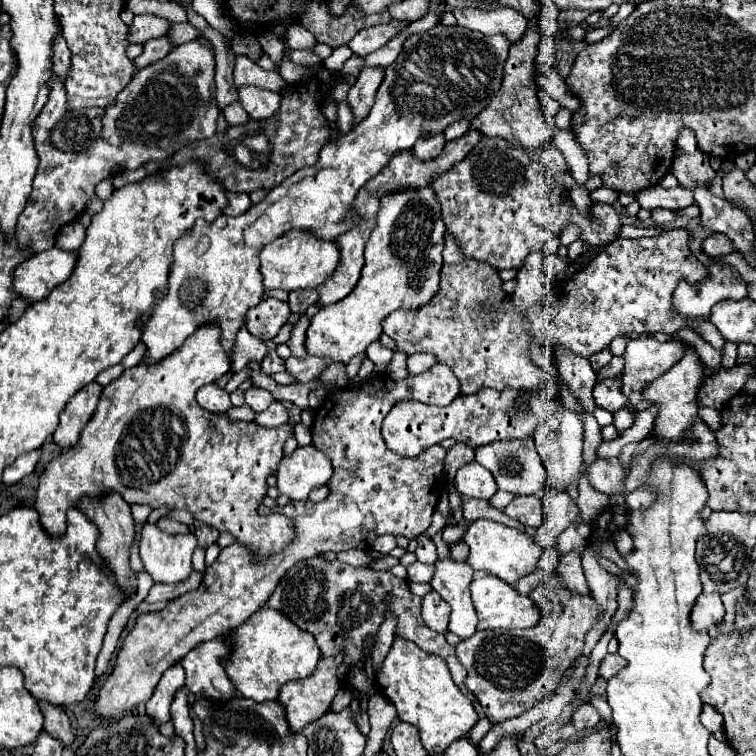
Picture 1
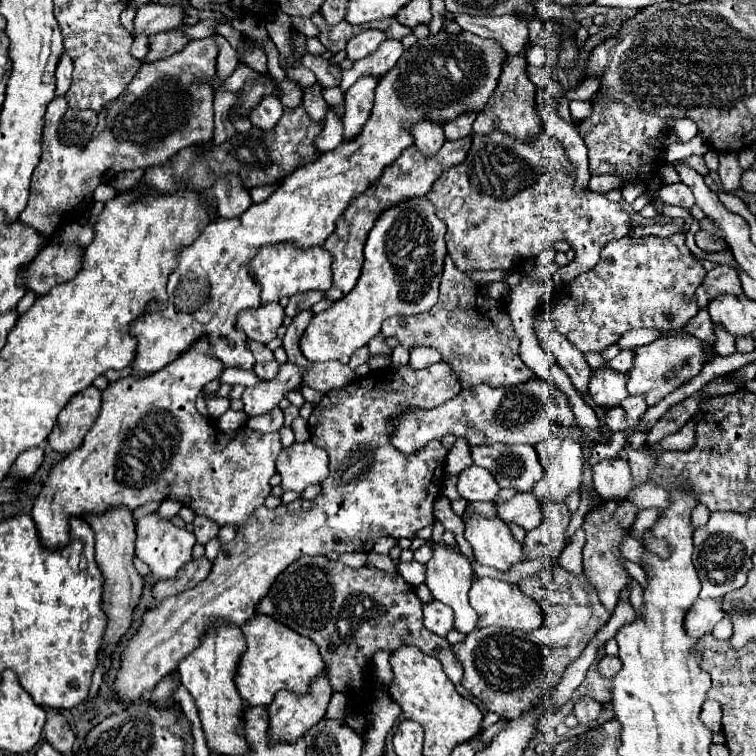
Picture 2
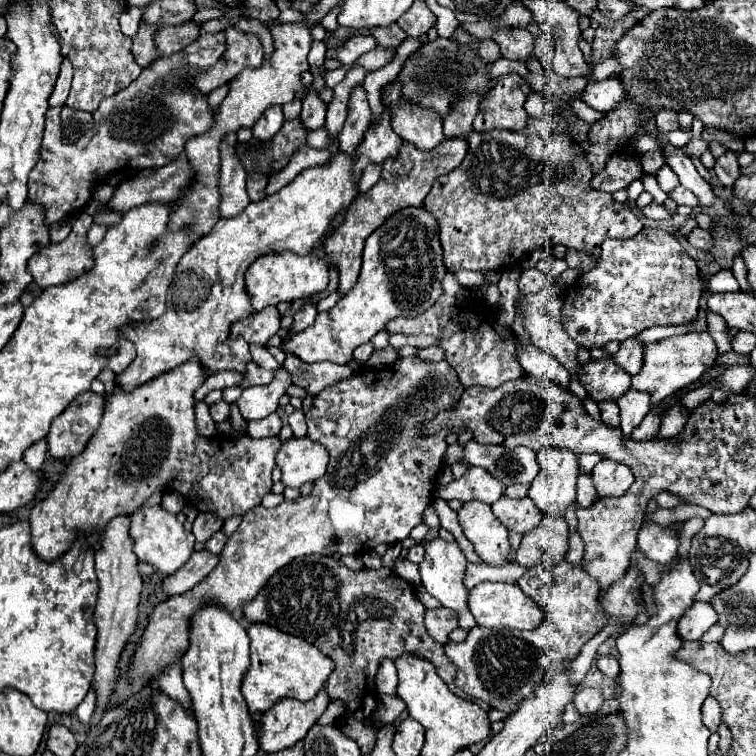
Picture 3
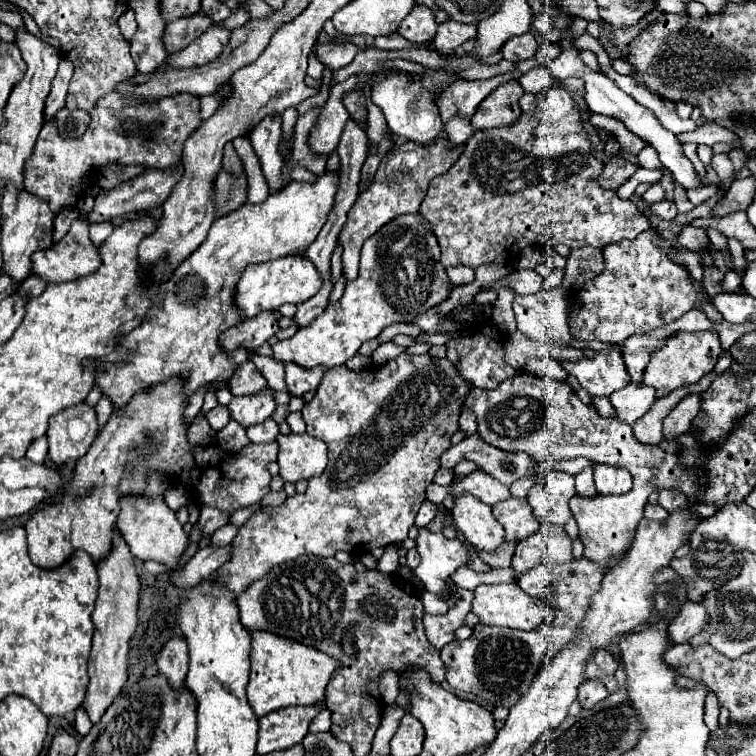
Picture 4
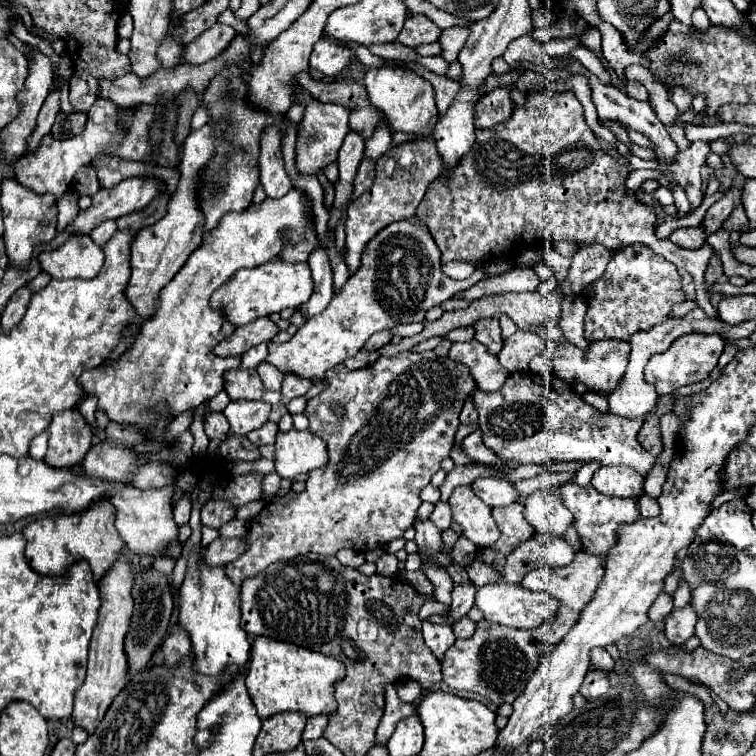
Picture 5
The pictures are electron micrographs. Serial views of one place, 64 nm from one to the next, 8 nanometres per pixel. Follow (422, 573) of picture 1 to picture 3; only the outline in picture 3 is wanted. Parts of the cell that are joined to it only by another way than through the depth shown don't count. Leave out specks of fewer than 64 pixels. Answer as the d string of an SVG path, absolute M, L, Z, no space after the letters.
M398 560L396 566L394 566L394 570L396 570L406 582L410 582L412 586L420 586L420 584L422 584L418 564L414 564L414 562L410 562L410 560Z

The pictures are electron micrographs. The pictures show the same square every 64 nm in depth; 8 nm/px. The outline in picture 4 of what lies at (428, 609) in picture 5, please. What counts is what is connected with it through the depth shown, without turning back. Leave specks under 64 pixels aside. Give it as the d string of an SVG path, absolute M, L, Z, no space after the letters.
M426 590L420 594L420 600L424 604L426 614L446 614L448 612L448 606L444 606L444 602L440 602L440 598L436 598L434 594L428 594Z

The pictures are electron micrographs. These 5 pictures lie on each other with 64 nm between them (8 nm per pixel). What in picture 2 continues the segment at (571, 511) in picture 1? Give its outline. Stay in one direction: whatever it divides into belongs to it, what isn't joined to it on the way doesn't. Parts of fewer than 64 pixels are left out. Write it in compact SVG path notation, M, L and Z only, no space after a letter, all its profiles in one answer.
M550 500L542 504L542 510L544 510L542 524L536 530L528 532L524 538L526 560L544 556L556 562L564 548L564 534L572 518L572 512L564 502L550 502Z

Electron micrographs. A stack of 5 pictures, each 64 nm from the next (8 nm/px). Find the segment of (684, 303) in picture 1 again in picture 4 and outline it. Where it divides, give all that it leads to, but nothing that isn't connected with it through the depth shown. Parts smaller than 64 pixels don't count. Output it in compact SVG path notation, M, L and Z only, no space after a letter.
M726 272L724 274L724 278L720 280L720 288L724 290L724 292L736 292L738 288L742 286L742 278L736 274L736 272Z

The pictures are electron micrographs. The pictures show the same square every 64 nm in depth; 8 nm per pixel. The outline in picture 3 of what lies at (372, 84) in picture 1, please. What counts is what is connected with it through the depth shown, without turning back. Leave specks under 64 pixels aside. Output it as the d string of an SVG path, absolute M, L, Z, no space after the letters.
M358 84L350 92L348 118L344 122L342 132L338 134L340 150L348 150L348 154L352 154L352 150L364 138L364 130L368 128L370 120L372 120L372 112L370 112L370 104L368 104L368 96L366 96L366 90L364 90L364 84Z

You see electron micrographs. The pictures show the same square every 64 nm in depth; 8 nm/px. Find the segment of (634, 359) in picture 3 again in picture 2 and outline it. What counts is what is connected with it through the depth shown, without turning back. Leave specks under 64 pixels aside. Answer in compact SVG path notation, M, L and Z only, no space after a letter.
M622 350L616 358L608 362L608 366L616 372L628 372L628 366L632 366L632 350Z

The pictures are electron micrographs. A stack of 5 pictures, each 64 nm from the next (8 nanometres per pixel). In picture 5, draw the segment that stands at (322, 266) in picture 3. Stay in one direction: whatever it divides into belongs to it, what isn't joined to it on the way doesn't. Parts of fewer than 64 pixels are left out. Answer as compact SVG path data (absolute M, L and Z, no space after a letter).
M272 260L254 268L240 270L230 282L226 282L214 296L212 306L220 306L220 310L226 310L226 316L234 326L244 326L252 322L254 318L268 316L272 312L280 312L282 308L298 308L312 296L314 280L312 270L306 262L288 264L284 260Z

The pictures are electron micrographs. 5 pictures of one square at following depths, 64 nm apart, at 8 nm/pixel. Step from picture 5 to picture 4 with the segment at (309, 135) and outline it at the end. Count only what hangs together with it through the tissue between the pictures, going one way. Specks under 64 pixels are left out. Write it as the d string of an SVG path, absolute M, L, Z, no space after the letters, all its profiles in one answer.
M348 78L344 84L336 84L336 90L330 92L328 102L322 106L322 114L318 118L318 124L314 126L314 130L310 132L310 140L308 146L318 152L318 154L330 154L336 150L340 134L344 130L346 120L350 118L342 98L356 90L358 86L358 78Z

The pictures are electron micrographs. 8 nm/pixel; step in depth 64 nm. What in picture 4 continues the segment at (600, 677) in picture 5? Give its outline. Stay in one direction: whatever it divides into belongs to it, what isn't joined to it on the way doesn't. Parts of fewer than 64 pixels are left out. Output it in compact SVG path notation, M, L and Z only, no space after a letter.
M588 680L588 682L584 682L584 684L580 684L580 688L578 688L578 702L580 702L580 706L584 708L584 710L590 710L590 708L594 708L598 702L602 702L604 698L608 696L608 692L606 692L606 688L604 688L604 684L600 682L600 680Z

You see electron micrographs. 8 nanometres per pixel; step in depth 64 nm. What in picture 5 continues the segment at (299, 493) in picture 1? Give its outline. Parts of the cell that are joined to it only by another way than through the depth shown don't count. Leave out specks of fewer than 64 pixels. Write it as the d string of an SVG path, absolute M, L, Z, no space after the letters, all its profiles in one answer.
M292 428L290 432L278 432L274 464L276 472L286 480L310 474L328 464L326 442L308 430L298 432Z

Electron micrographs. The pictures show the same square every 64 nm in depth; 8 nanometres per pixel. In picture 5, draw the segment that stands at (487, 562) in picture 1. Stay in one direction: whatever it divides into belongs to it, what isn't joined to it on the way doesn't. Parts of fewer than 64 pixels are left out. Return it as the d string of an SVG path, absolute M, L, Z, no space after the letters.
M458 486L450 496L452 518L460 524L462 534L478 548L490 548L498 542L500 530L490 514L490 508L472 494L470 486Z

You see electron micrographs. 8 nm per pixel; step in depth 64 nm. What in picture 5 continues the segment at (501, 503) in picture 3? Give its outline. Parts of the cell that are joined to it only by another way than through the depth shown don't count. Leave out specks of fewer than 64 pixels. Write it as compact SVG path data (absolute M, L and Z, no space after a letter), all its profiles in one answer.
M512 502L510 506L504 506L504 508L494 508L492 516L494 516L494 520L502 532L494 550L498 550L506 556L518 544L532 538L532 534L534 534L534 528L524 518L524 504L522 502Z

